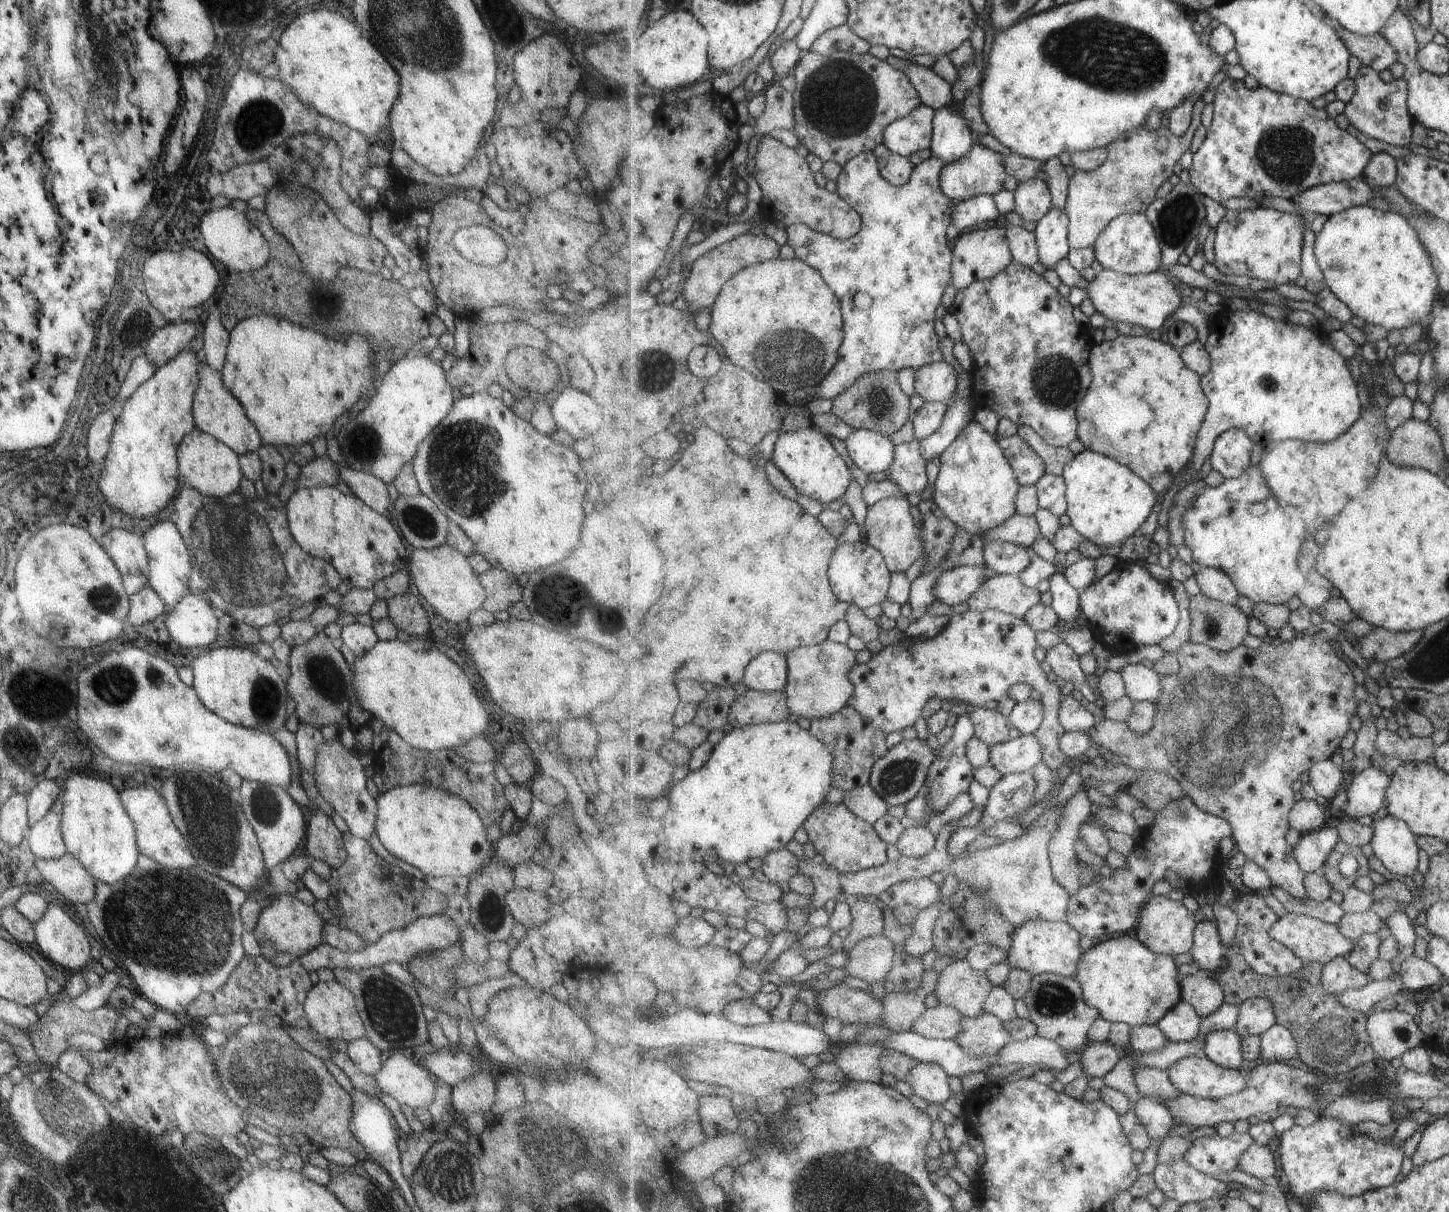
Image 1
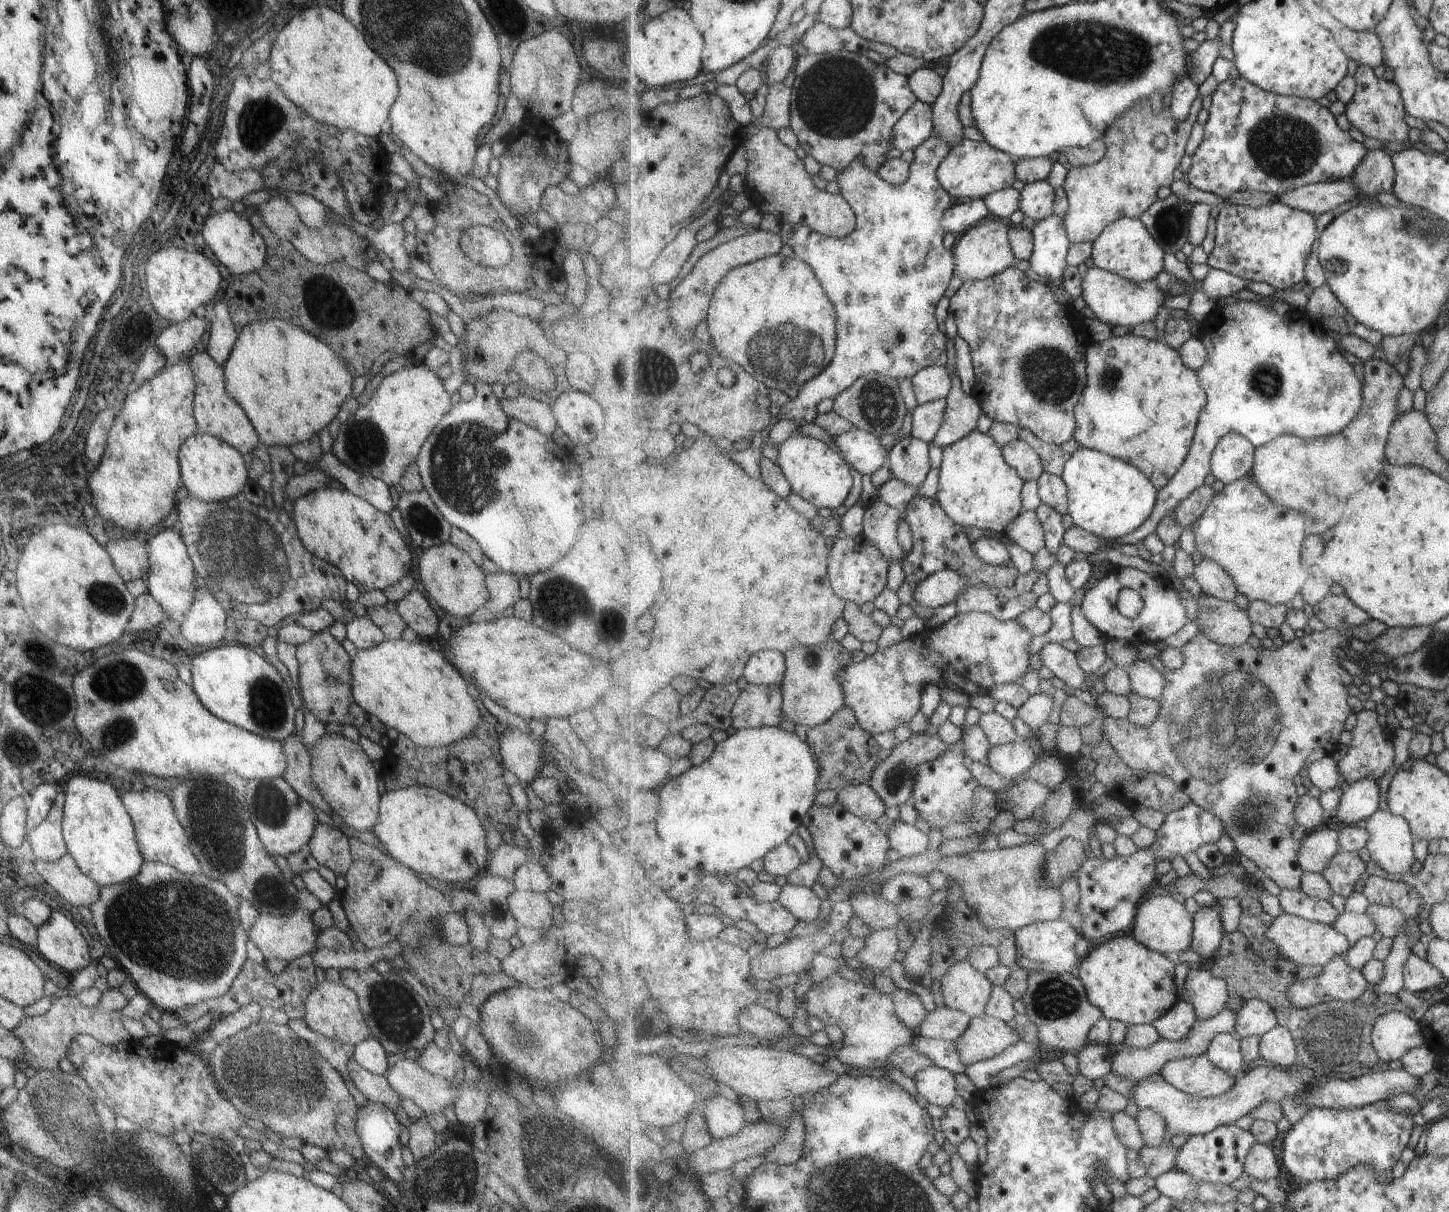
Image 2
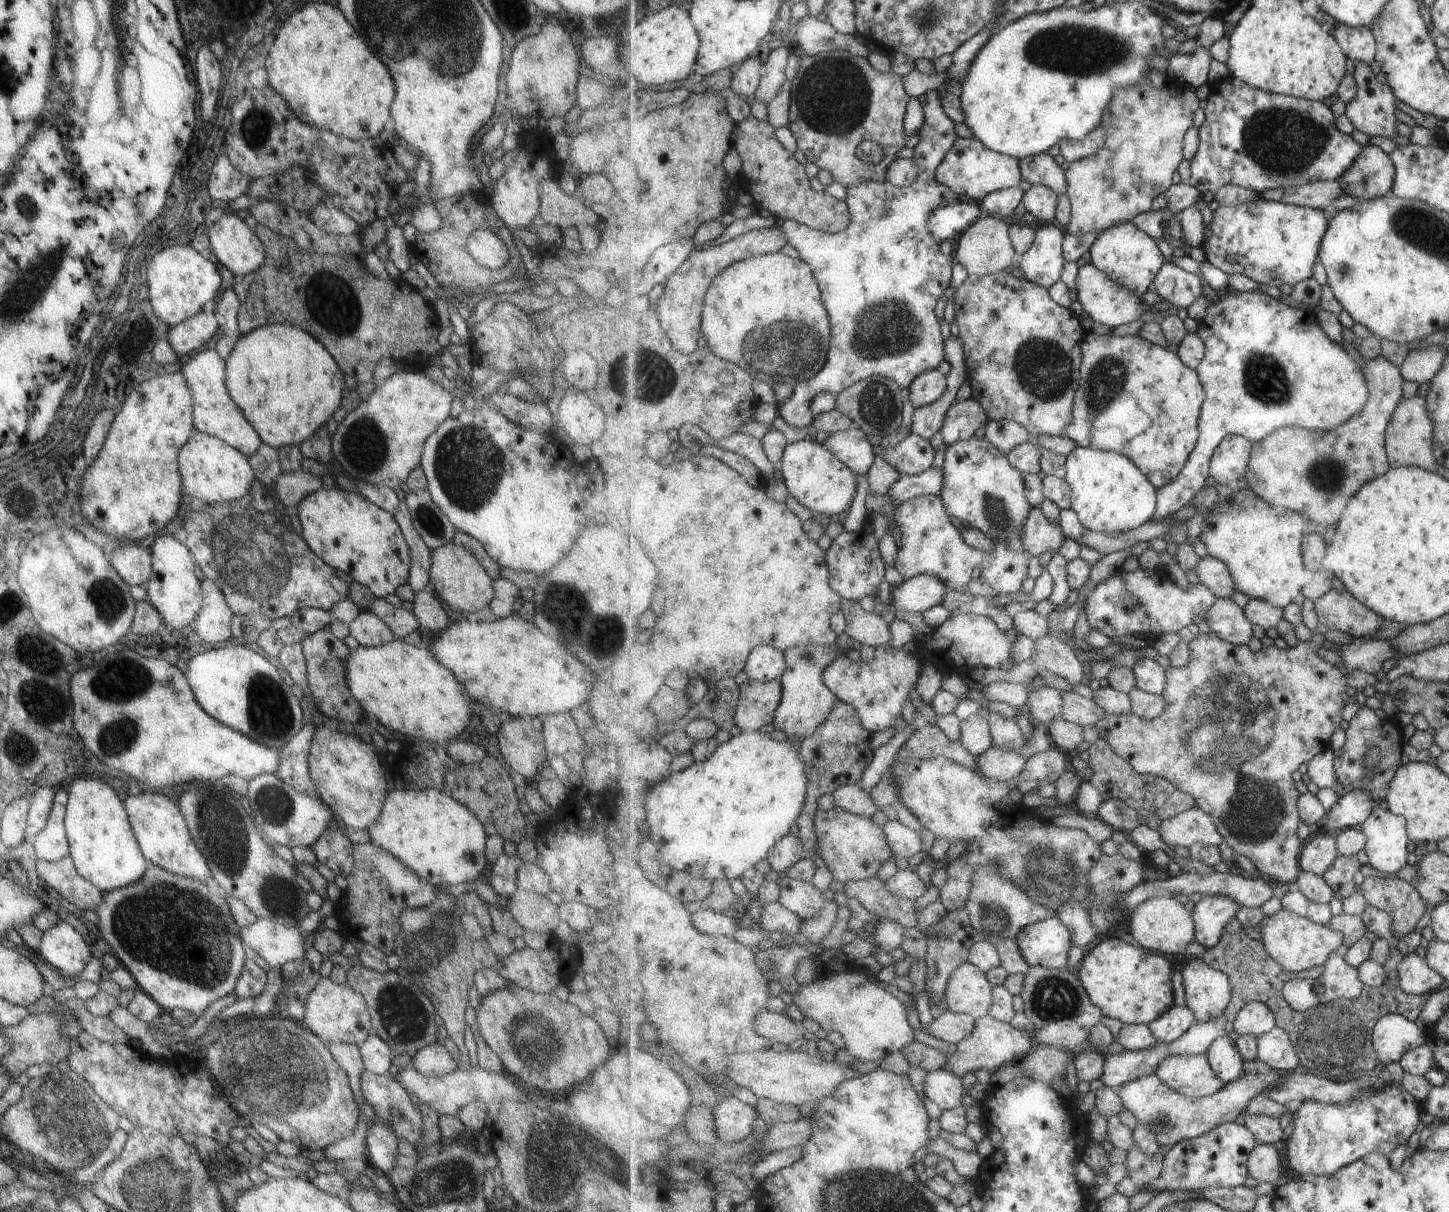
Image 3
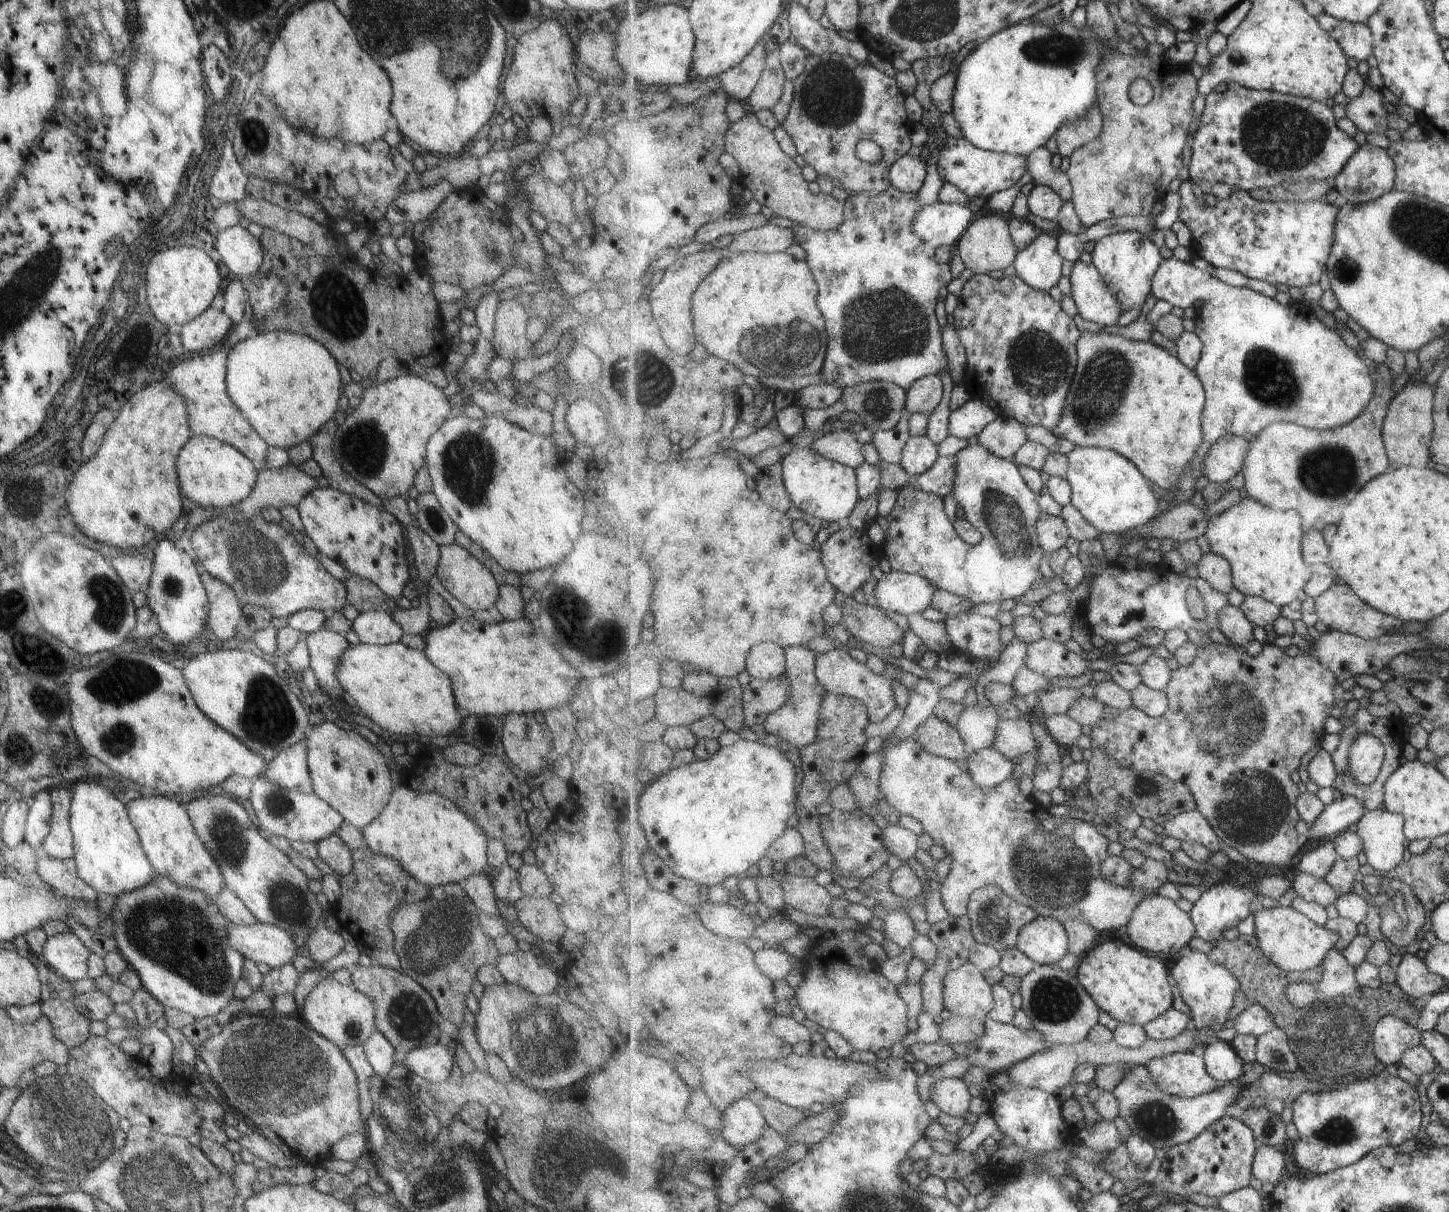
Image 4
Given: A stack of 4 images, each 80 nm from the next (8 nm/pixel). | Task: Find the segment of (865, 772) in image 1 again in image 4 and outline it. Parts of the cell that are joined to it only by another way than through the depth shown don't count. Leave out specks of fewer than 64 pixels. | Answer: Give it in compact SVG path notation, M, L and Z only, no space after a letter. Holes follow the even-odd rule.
M826 693L823 700L822 719L819 720L818 736L810 746L800 750L803 779L796 801L796 814L799 823L796 828L803 834L806 843L806 857L820 870L827 871L833 878L839 877L839 868L825 841L822 830L822 815L819 814L821 802L828 802L830 793L840 785L848 785L853 774L864 760L863 746L867 742L865 728L869 724L867 708L861 700L851 696Z

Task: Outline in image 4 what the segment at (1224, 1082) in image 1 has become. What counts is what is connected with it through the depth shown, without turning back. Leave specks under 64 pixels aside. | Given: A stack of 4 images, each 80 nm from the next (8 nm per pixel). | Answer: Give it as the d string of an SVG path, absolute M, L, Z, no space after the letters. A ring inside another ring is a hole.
M1205 1047L1151 1060L1145 1067L1152 1080L1169 1095L1194 1098L1219 1090L1223 1083L1210 1076L1204 1057Z

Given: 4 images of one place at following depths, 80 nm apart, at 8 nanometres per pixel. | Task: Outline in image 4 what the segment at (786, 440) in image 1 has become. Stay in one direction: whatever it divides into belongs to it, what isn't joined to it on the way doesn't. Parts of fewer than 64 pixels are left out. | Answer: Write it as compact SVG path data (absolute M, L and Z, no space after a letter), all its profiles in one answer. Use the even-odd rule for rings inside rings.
M794 448L782 459L785 489L795 507L822 522L839 522L859 504L859 486L855 469L821 456L813 448Z

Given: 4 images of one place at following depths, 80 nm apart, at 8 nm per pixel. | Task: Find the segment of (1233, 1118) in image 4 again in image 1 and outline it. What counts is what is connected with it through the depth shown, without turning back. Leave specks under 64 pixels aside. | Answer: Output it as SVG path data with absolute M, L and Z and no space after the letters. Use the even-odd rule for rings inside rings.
M1233 1131L1229 1136L1203 1137L1195 1140L1184 1158L1196 1170L1211 1177L1240 1169L1240 1159L1255 1143L1247 1132Z

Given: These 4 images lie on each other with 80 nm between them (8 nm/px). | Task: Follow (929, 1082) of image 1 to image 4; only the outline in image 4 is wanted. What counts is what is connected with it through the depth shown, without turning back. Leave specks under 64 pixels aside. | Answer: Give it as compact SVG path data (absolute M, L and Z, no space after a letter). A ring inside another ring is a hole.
M957 1077L947 1078L935 1084L930 1099L940 1111L950 1116L965 1117L969 1114L971 1092L967 1084Z

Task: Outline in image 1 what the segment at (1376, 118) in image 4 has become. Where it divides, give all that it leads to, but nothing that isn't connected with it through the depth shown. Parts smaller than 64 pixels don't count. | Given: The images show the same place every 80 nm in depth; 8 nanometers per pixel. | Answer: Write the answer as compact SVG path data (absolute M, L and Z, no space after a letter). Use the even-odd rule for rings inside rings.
M1361 66L1355 78L1356 94L1346 104L1344 115L1359 133L1392 146L1407 147L1413 140L1415 122L1409 111L1409 84L1404 77L1383 82L1379 72Z

